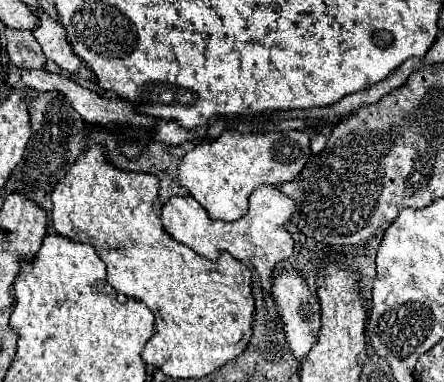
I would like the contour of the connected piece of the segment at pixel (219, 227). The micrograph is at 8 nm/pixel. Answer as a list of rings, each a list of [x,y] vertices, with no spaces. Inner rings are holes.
[[[264,184],[260,188],[256,188],[250,194],[250,208],[246,212],[246,216],[242,216],[236,222],[222,222],[222,220],[212,220],[206,210],[192,198],[170,198],[164,206],[162,206],[162,226],[164,230],[178,242],[186,244],[188,248],[192,248],[194,252],[206,256],[206,258],[218,258],[220,250],[230,252],[236,260],[250,264],[258,270],[260,274],[260,286],[264,292],[264,306],[266,306],[266,332],[270,336],[270,344],[288,352],[288,344],[286,344],[286,332],[282,330],[282,322],[278,318],[278,308],[276,302],[272,298],[272,278],[274,278],[274,268],[282,258],[288,258],[292,254],[294,248],[294,238],[292,234],[286,230],[286,224],[290,222],[292,214],[296,210],[296,202],[282,194],[278,190],[278,186],[272,184]]]

